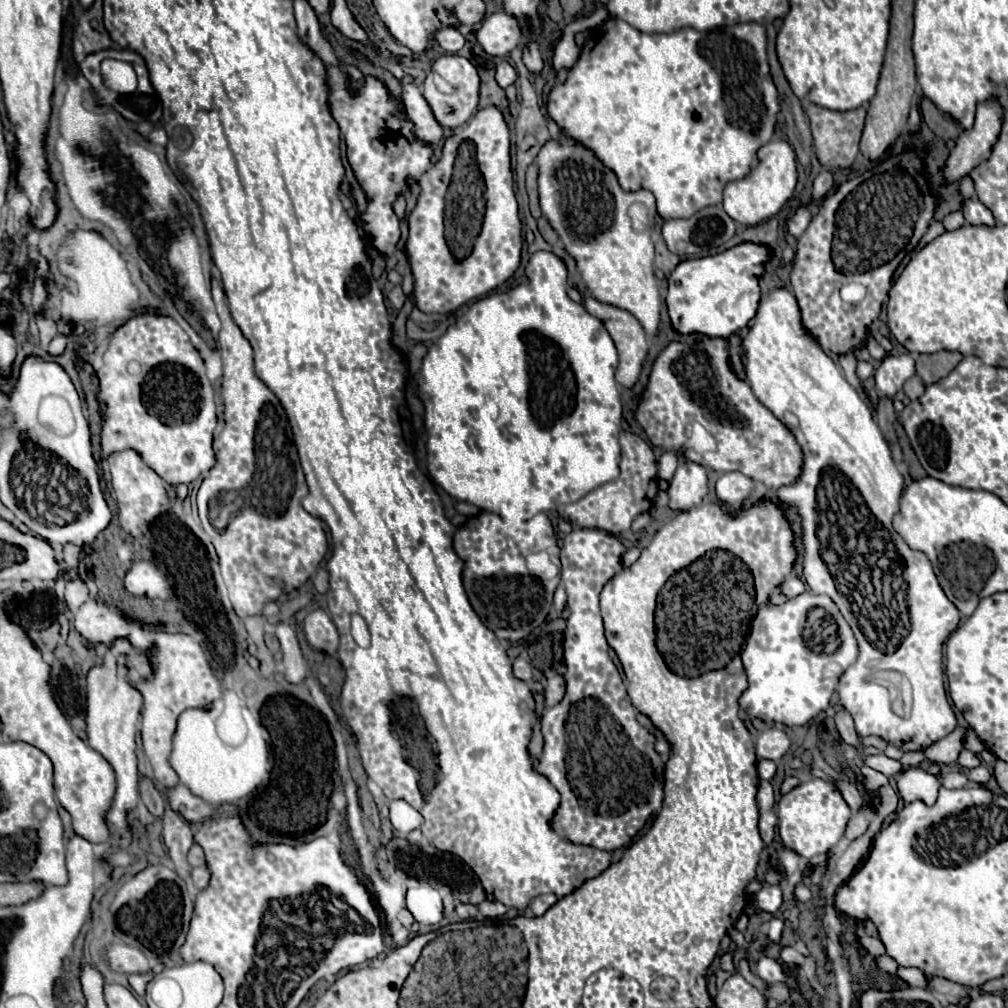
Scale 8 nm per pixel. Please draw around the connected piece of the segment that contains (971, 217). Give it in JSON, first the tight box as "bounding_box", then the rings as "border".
{"bounding_box":[963,198,995,226],"border":[[[975,198],[965,200],[963,214],[965,214],[965,222],[971,226],[995,226],[995,218],[993,218],[991,210]]]}

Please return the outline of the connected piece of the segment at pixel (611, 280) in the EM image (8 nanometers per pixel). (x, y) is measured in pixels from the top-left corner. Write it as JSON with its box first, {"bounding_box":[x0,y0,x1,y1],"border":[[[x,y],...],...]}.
{"bounding_box":[539,138,659,338],"border":[[[563,138],[561,144],[549,140],[539,152],[539,204],[541,212],[549,218],[551,226],[565,242],[569,254],[577,260],[577,268],[591,290],[591,294],[605,304],[613,304],[617,308],[629,310],[643,326],[643,330],[653,338],[659,326],[659,290],[653,274],[653,242],[649,232],[637,232],[631,224],[629,208],[639,202],[647,208],[655,208],[655,198],[651,192],[625,192],[617,184],[615,174],[605,168],[591,150],[579,146],[575,140]]]}

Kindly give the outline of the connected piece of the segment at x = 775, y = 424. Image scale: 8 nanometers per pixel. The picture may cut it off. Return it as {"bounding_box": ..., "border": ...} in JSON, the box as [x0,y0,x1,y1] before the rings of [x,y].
{"bounding_box":[637,334,803,492],"border":[[[689,334],[689,336],[679,336],[679,342],[671,342],[657,356],[653,364],[647,390],[643,392],[639,408],[637,408],[637,420],[645,428],[651,444],[667,448],[667,450],[671,450],[673,444],[677,448],[677,442],[689,440],[695,422],[703,424],[717,438],[717,450],[703,452],[703,454],[689,452],[689,458],[697,464],[713,468],[715,472],[731,472],[731,470],[743,472],[745,476],[761,482],[767,490],[777,492],[781,486],[795,484],[795,480],[801,476],[803,448],[799,448],[799,442],[795,440],[795,436],[791,436],[791,430],[755,398],[749,384],[741,382],[731,372],[727,340],[723,338],[707,338],[703,334]]]}

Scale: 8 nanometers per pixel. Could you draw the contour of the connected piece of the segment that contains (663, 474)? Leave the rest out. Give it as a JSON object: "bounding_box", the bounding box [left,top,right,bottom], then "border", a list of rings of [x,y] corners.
{"bounding_box":[659,452,679,480],"border":[[[665,452],[665,454],[659,458],[659,478],[669,480],[669,478],[673,476],[673,472],[675,472],[677,464],[679,464],[677,456],[675,456],[675,454],[671,454],[671,452]]]}

